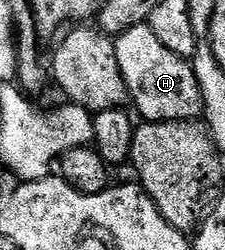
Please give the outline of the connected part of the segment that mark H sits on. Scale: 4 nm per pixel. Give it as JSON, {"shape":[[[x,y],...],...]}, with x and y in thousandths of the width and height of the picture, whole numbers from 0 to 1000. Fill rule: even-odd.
{"shape":[[[653,100],[564,116],[564,132],[516,144],[520,224],[529,228],[529,276],[547,292],[547,324],[573,360],[587,424],[609,424],[604,456],[649,492],[818,492],[858,484],[898,456],[893,344],[858,288],[844,240],[804,236],[760,196],[738,196],[711,172],[707,148],[671,132]]]}

